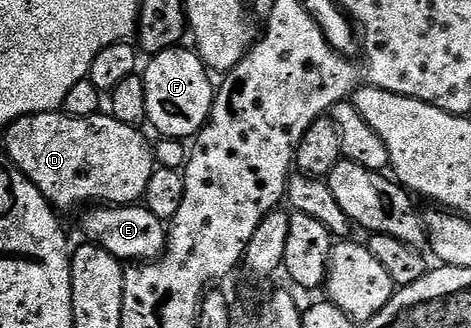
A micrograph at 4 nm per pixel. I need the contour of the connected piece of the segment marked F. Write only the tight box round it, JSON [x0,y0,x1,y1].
[141,45,217,140]

